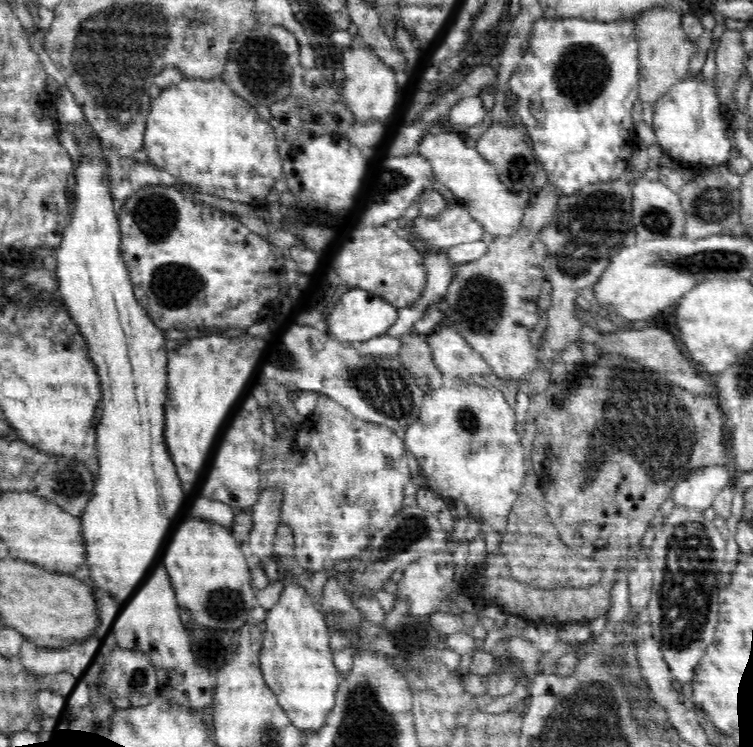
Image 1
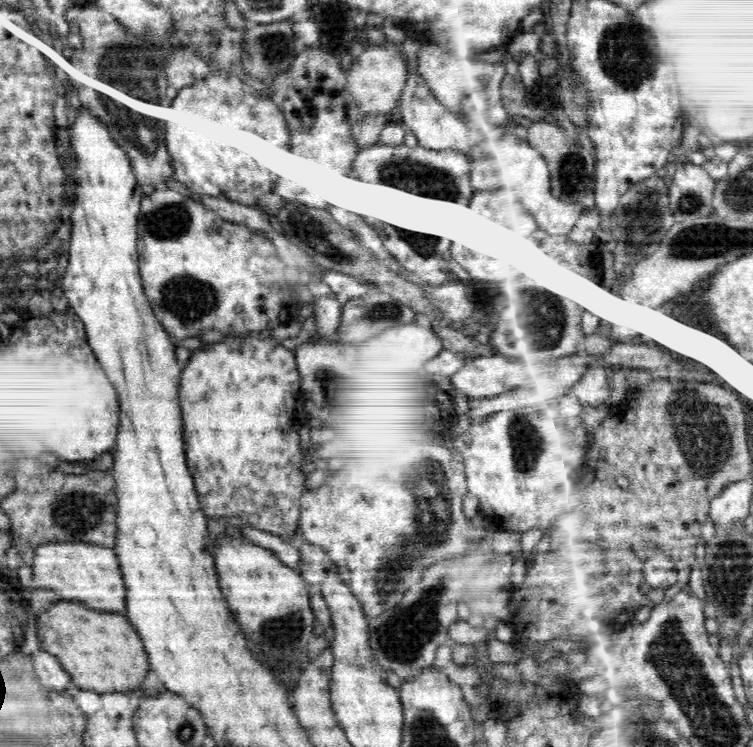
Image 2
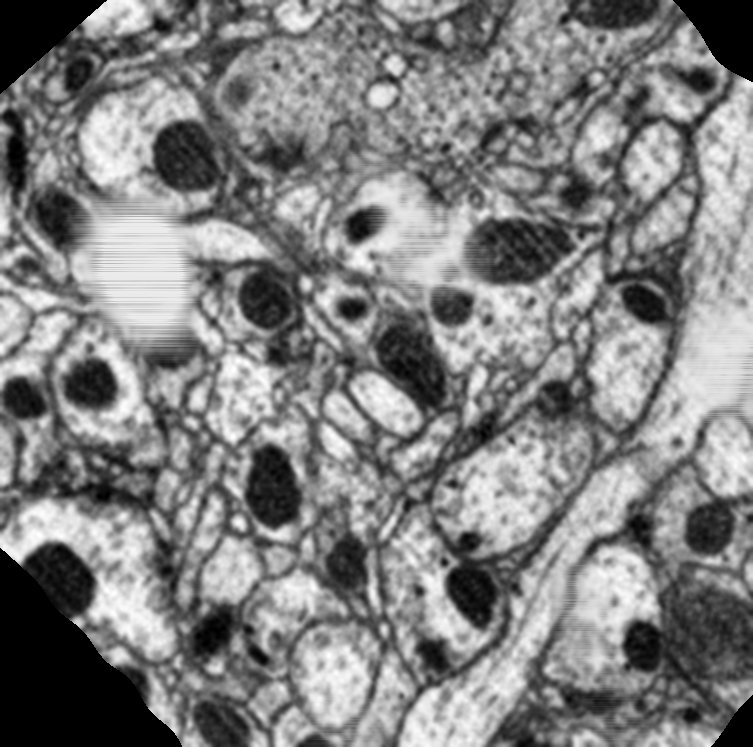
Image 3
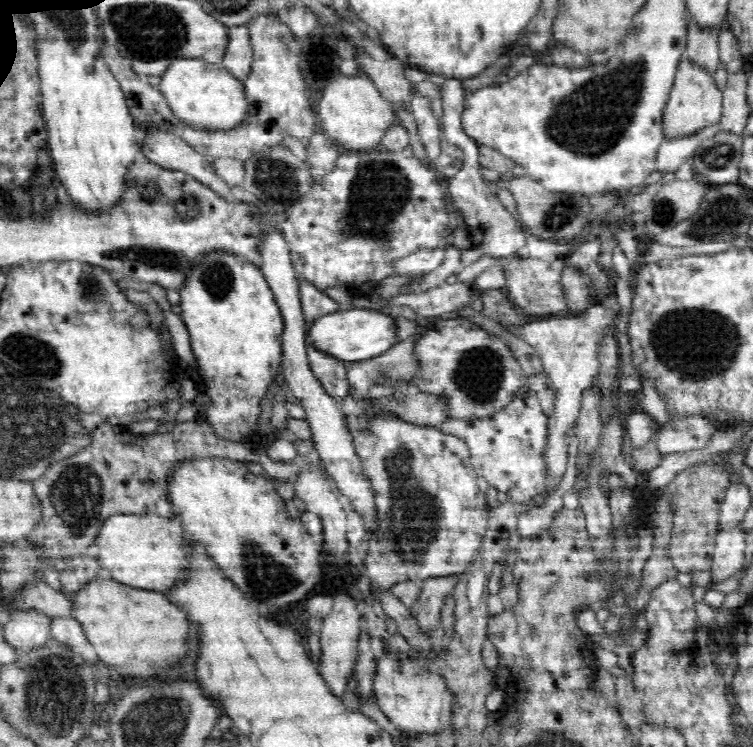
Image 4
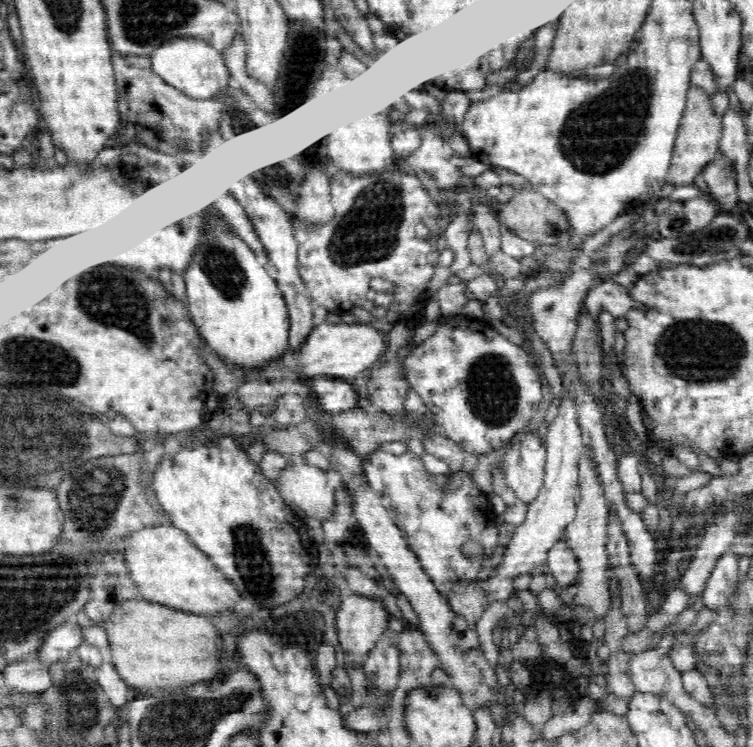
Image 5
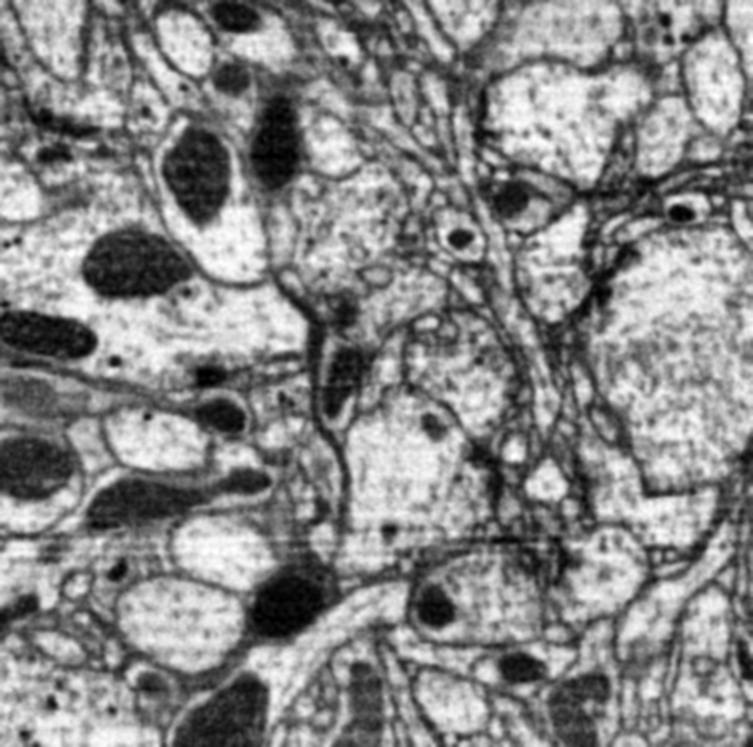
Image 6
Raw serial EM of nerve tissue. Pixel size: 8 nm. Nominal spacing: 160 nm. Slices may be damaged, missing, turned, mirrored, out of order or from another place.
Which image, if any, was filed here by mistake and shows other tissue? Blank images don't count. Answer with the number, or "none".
none

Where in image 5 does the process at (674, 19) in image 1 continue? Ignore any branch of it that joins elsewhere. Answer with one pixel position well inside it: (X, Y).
(697, 144)

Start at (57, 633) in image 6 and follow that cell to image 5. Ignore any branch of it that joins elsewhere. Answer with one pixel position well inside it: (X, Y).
(30, 676)

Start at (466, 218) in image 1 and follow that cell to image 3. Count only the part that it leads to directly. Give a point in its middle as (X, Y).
(242, 396)

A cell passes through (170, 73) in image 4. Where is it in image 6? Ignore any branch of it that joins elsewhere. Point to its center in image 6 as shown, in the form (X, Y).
(181, 35)

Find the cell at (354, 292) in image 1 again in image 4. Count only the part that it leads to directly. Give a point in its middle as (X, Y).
(355, 334)

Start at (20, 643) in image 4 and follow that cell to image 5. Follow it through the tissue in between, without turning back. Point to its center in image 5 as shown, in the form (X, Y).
(59, 644)

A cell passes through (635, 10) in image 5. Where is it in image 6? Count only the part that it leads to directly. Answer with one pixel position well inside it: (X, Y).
(573, 16)

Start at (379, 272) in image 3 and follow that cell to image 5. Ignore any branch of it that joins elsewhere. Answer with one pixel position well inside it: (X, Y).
(524, 466)

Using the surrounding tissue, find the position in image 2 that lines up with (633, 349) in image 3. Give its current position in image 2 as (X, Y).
(251, 579)

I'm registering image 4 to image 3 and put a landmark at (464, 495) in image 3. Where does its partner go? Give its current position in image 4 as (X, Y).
(261, 331)

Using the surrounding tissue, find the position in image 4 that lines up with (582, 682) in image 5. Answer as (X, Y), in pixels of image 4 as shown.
(575, 671)

